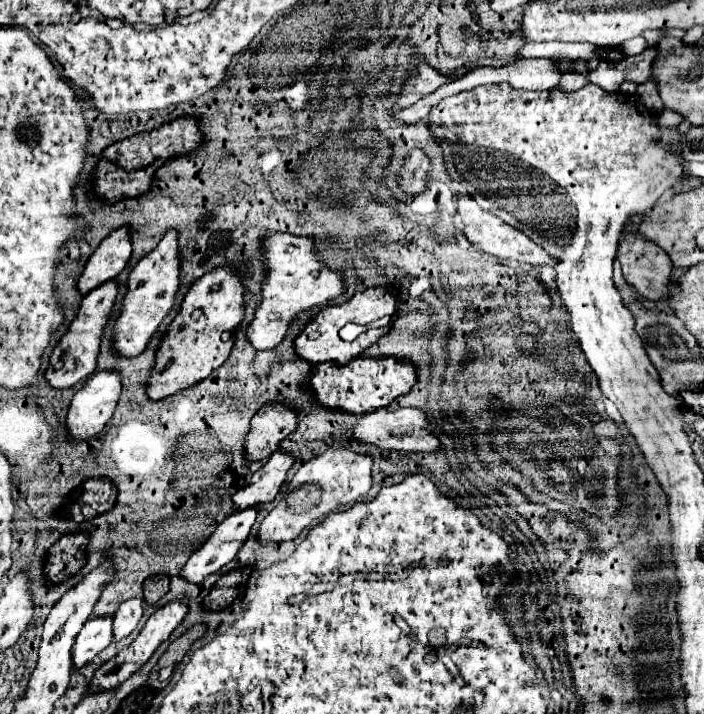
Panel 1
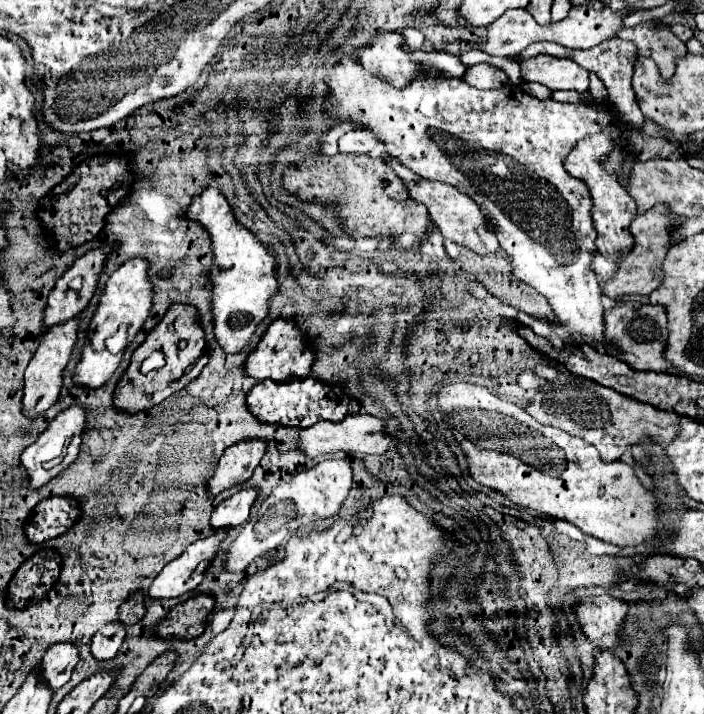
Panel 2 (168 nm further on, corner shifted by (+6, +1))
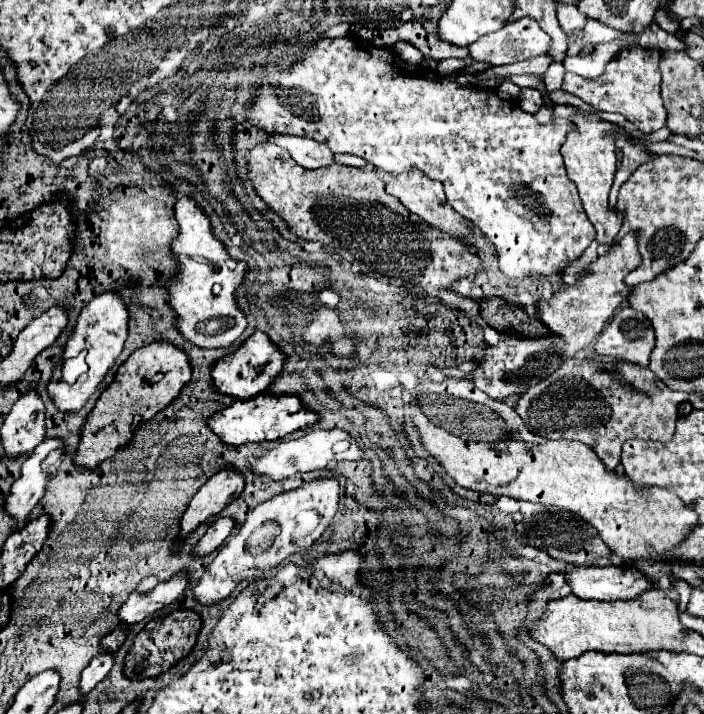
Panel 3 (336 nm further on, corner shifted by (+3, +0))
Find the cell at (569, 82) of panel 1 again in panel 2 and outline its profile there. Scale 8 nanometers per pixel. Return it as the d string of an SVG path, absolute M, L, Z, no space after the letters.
M523 82L521 88L523 88L523 92L527 92L529 96L533 96L533 98L537 98L537 100L547 100L549 94L551 94L551 90L549 90L547 86L535 84L535 82Z

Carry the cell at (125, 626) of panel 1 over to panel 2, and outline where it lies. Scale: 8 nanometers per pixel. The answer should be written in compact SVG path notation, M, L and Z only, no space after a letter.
M113 622L103 626L91 640L91 654L95 660L103 662L103 660L111 660L117 656L121 642L125 638L125 628L121 628L121 624Z

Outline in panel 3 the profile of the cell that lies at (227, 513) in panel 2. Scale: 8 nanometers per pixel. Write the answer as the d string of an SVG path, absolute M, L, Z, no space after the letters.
M218 517L216 521L212 521L208 525L206 535L198 541L198 545L194 549L196 555L208 555L210 551L218 549L226 541L226 537L232 533L234 527L236 527L236 519L232 519L232 517Z

